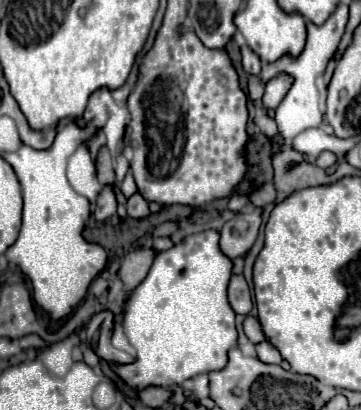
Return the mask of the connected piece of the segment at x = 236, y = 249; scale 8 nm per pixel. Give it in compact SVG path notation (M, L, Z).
M254 210L254 212L246 212L246 214L238 214L232 220L228 220L220 232L220 250L224 256L228 258L238 258L244 256L256 236L258 236L258 228L260 228L260 212L262 210Z

